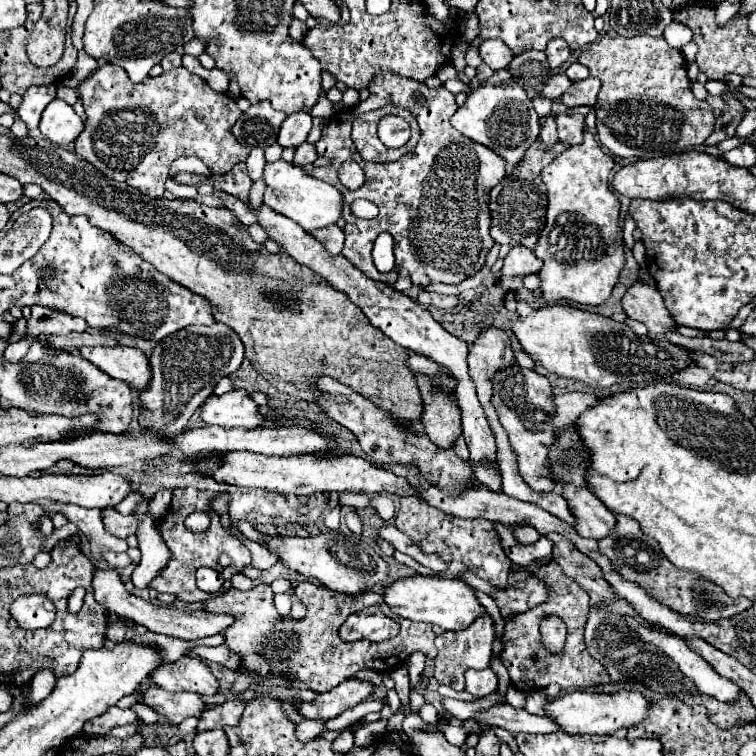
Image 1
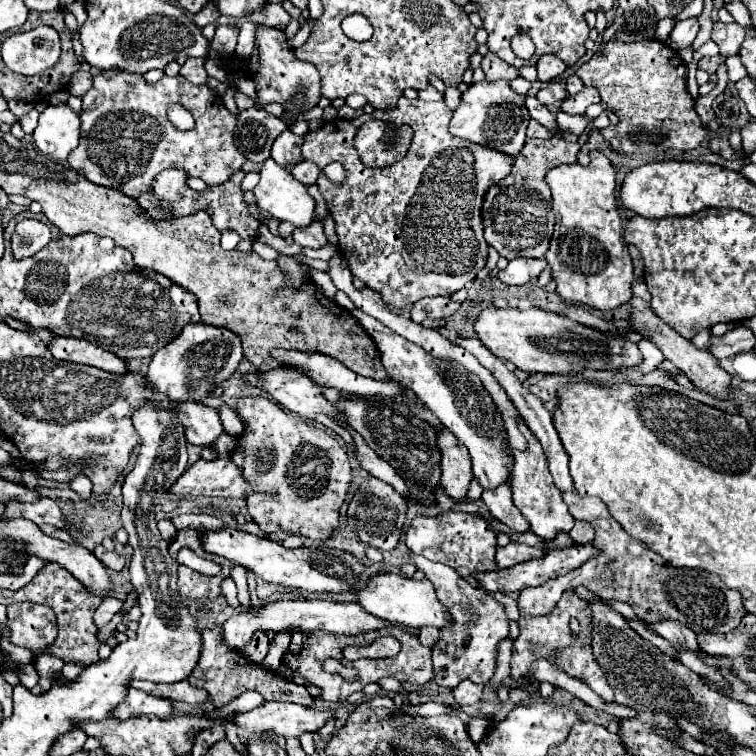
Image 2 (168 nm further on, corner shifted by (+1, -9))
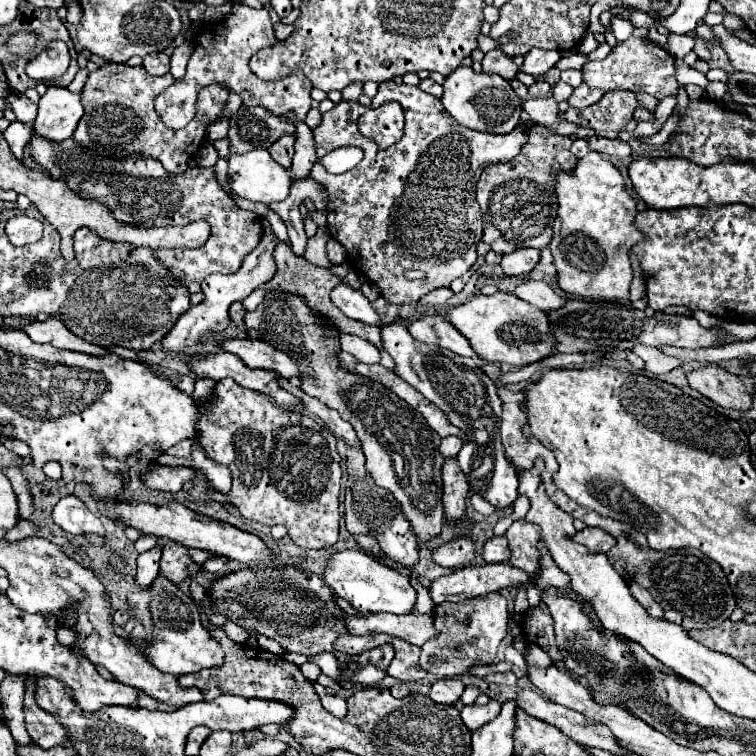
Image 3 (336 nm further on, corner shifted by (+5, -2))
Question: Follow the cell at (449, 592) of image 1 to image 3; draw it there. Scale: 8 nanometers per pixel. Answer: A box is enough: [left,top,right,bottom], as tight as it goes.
[324,550,416,614]

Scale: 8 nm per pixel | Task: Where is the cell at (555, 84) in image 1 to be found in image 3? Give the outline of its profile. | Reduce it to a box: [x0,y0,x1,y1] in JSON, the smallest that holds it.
[528,80,550,98]

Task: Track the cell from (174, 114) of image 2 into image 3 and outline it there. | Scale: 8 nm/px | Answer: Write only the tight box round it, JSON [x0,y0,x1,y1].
[156,4,312,130]

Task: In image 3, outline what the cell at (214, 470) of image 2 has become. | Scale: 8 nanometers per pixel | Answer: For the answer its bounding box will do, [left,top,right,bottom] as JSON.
[144,466,194,492]

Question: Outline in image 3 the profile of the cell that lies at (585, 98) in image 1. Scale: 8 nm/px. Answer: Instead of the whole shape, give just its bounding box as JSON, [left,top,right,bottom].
[568,84,602,108]

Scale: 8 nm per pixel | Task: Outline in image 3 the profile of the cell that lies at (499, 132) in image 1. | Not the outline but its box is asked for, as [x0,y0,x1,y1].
[440,66,522,134]

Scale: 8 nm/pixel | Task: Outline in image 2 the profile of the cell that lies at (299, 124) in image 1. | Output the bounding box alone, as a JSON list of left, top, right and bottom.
[272,131,302,167]

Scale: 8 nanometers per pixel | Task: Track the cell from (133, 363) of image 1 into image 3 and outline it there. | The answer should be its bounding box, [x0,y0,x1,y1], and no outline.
[22,320,112,356]

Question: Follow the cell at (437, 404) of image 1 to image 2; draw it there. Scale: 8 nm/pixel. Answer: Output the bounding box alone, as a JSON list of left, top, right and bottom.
[438,429,472,501]

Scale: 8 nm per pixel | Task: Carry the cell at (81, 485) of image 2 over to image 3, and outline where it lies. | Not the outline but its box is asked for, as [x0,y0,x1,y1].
[52,496,106,534]

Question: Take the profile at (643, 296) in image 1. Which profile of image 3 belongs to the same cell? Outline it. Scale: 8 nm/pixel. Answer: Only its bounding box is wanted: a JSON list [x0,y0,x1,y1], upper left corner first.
[686,364,752,410]

